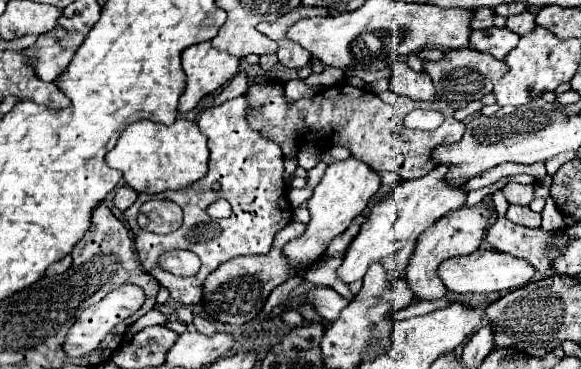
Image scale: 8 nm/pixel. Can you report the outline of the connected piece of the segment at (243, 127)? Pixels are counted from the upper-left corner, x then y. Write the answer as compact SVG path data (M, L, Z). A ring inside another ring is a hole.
M246 95L230 99L218 107L210 107L198 119L200 131L208 137L210 161L208 173L200 181L188 185L186 189L178 191L162 191L156 195L140 193L136 203L124 211L124 217L134 233L136 253L142 267L170 291L170 297L182 305L198 303L204 295L204 279L210 275L218 265L230 261L232 257L240 255L258 255L268 253L272 249L274 235L284 229L292 221L292 207L286 197L286 183L284 183L284 153L278 143L264 137L260 131L252 131L248 123L248 109L250 103ZM212 183L220 183L220 191L212 191ZM150 199L170 199L178 203L184 211L184 223L180 229L168 235L156 235L140 229L136 223L138 209L142 203ZM218 199L228 199L232 205L232 215L228 219L212 219L206 213L206 207ZM172 249L188 249L196 253L202 261L202 267L196 275L190 277L176 277L158 267L158 255L172 251Z

